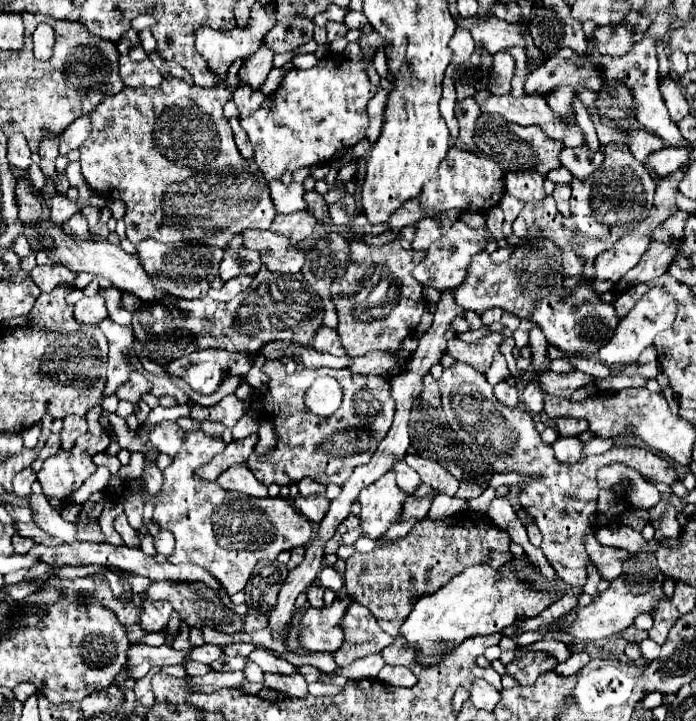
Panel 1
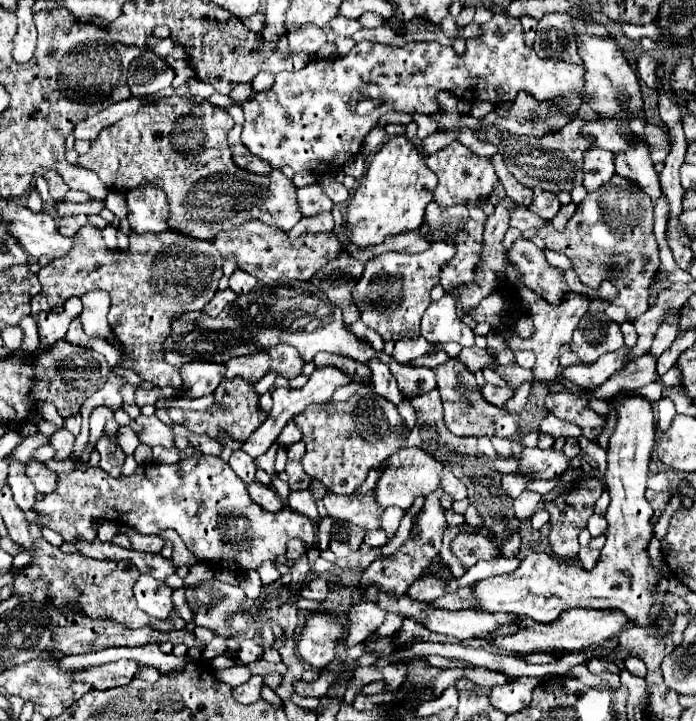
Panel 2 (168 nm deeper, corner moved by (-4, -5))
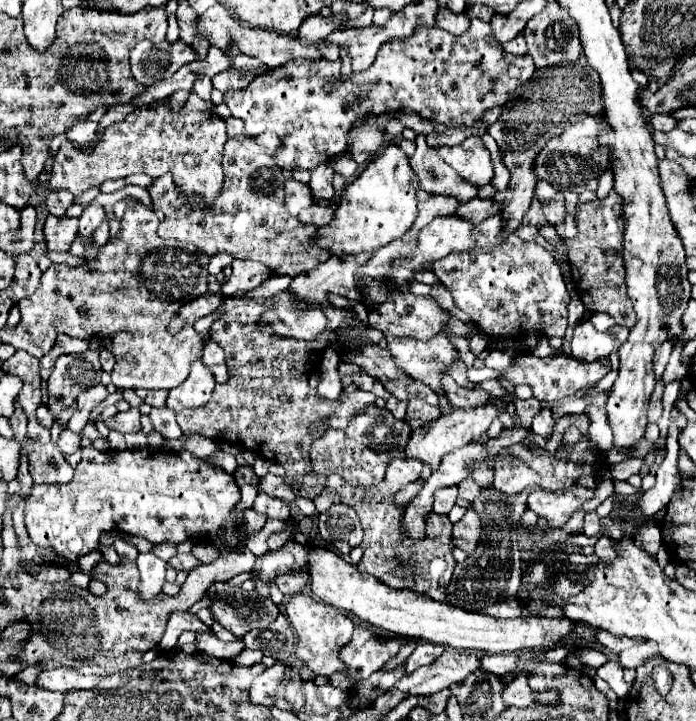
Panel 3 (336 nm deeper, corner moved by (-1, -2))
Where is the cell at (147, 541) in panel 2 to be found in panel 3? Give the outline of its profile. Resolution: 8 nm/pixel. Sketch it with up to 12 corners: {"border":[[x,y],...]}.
{"border":[[169,543],[153,545],[153,553],[169,561],[177,549]]}

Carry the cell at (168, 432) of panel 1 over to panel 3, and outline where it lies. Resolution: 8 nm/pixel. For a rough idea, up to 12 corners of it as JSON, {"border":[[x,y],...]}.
{"border":[[139,409],[117,413],[107,421],[109,429],[121,433],[139,433]]}

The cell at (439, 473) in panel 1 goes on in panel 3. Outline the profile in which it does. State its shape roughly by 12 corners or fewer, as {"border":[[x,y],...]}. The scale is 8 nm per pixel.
{"border":[[469,477],[459,497],[473,501],[481,487]]}

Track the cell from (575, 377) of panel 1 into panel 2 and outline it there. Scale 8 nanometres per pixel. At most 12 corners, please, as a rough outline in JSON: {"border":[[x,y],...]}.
{"border":[[652,354],[626,364],[584,400],[608,400],[616,390],[656,382]]}

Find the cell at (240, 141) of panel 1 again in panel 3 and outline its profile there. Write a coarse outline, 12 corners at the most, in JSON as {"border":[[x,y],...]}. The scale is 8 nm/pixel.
{"border":[[229,117],[213,205],[147,187],[159,237],[297,277],[329,259],[283,207],[275,133]]}

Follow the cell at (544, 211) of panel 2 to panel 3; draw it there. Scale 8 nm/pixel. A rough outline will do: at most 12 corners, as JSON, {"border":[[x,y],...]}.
{"border":[[563,195],[543,203],[543,213],[553,225],[565,217]]}

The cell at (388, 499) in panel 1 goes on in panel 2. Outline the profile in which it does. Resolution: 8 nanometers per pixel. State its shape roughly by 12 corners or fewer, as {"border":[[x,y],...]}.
{"border":[[400,448],[376,482],[382,508],[406,510],[440,484],[444,460]]}

